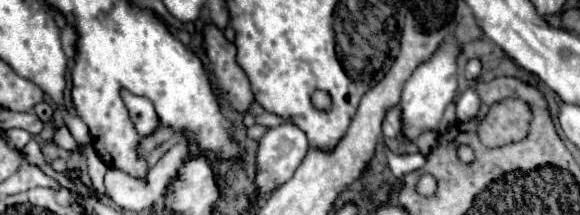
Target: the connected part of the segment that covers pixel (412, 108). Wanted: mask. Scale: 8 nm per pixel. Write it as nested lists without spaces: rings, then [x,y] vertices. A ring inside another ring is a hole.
[[[446,41],[430,61],[420,65],[412,77],[406,81],[402,99],[400,99],[400,109],[402,109],[402,141],[416,141],[422,133],[428,131],[438,131],[440,119],[444,115],[446,105],[456,97],[456,57],[458,57],[458,47],[450,41]]]

